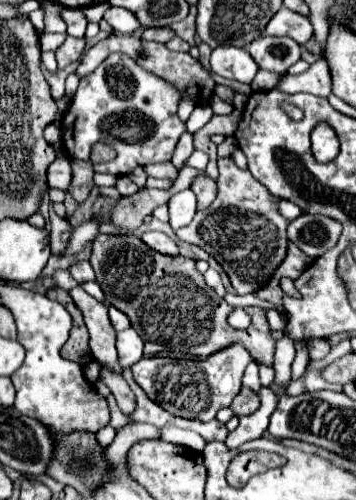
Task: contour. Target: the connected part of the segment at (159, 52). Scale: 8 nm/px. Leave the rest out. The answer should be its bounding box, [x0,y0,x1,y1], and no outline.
[75,36,217,106]

